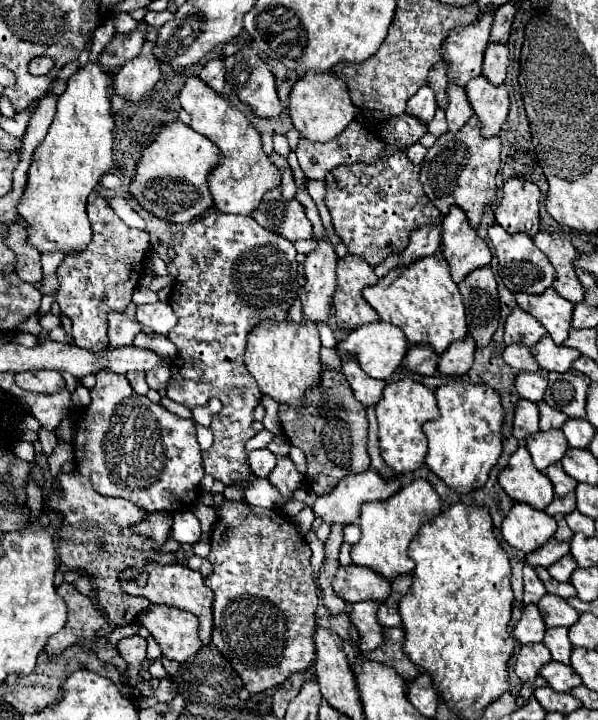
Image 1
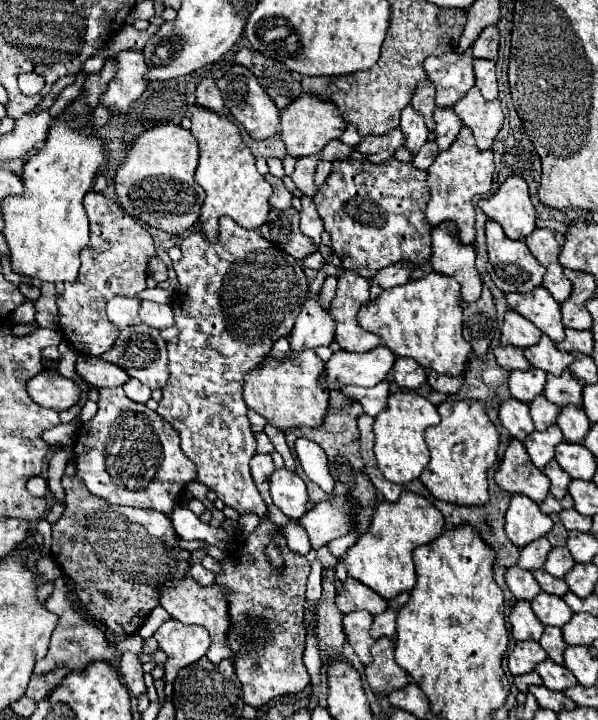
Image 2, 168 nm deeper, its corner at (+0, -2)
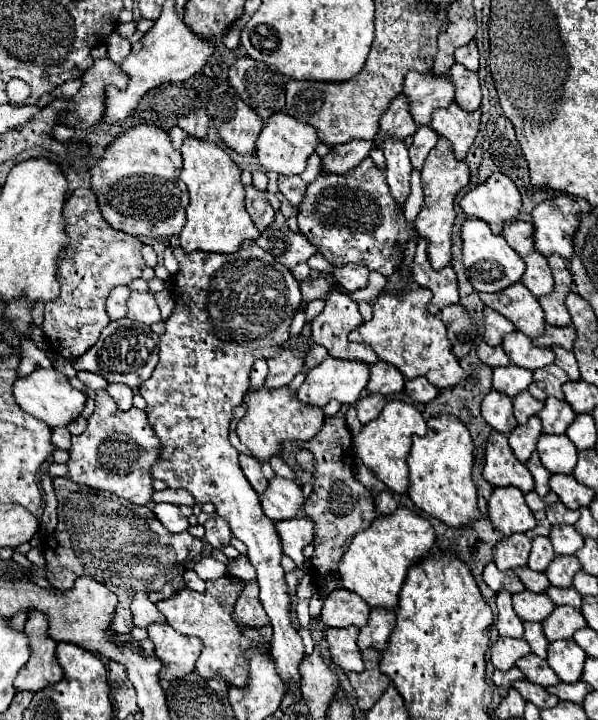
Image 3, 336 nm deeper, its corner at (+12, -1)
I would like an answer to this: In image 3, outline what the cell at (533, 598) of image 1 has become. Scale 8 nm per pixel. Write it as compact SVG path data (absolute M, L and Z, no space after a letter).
M488 563L484 567L484 581L490 585L490 589L498 591L508 591L508 593L520 593L524 591L522 581L516 577L514 571L500 571L494 563Z

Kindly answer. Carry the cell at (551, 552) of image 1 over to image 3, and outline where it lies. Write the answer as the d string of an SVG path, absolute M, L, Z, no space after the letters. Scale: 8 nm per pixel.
M518 533L518 535L512 535L504 541L500 541L500 545L496 545L496 553L494 553L494 563L500 567L500 569L514 569L518 565L526 565L528 561L528 555L530 555L530 549L532 549L532 541L524 535L524 533Z

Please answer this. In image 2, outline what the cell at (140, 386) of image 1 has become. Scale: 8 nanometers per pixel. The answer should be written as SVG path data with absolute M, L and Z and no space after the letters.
M128 380L124 386L124 392L126 392L126 396L130 398L130 400L134 400L134 402L140 402L140 404L146 404L148 400L150 400L150 388L148 386L144 386L142 382L138 382L138 380Z

